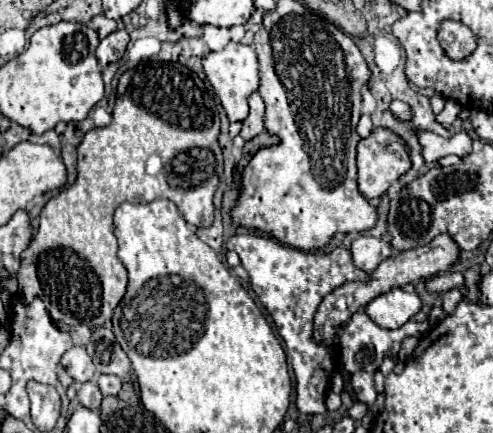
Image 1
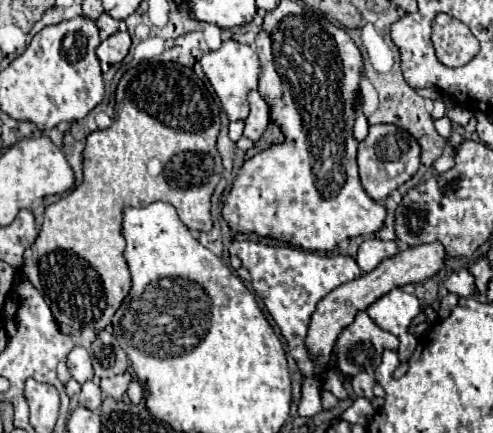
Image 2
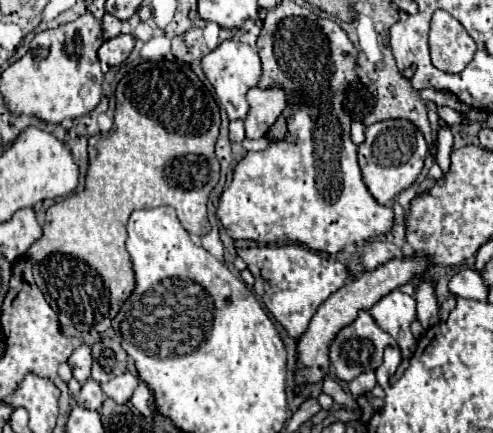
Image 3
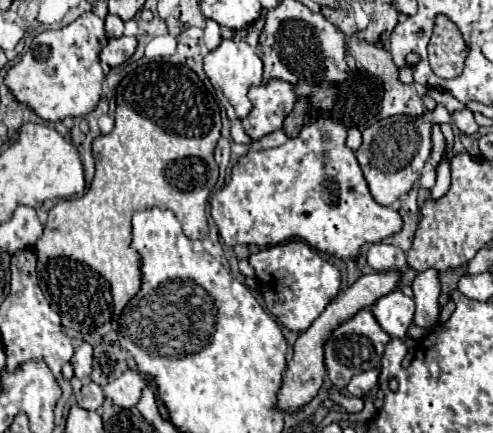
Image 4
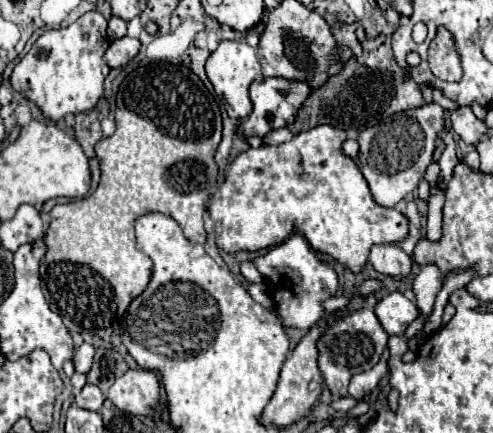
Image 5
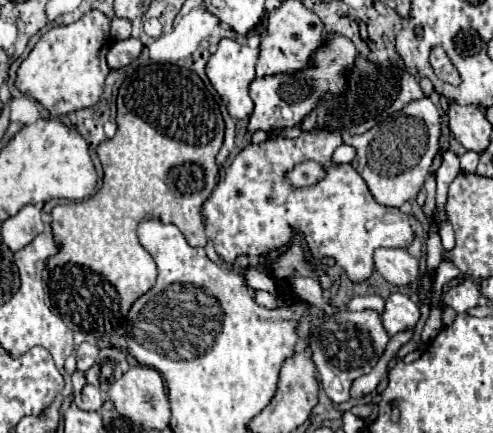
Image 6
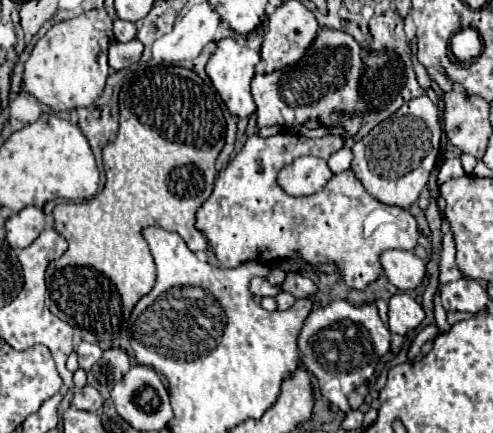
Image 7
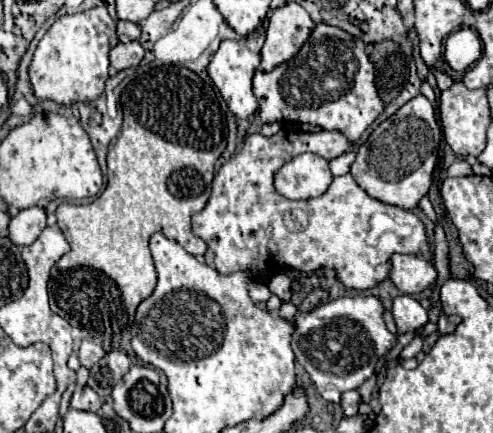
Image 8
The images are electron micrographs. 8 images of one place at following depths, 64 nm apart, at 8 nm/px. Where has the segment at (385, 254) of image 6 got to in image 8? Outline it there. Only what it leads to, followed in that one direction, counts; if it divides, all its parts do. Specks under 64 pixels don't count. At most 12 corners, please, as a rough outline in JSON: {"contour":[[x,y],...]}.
{"contour":[[392,254],[390,280],[404,294],[434,284],[422,256]]}

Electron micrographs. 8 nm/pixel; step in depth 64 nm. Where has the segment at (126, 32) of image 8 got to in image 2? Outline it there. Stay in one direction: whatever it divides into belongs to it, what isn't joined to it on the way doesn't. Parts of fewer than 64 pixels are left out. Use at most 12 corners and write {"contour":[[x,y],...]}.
{"contour":[[102,14],[94,24],[100,30],[100,38],[118,30],[120,22]]}

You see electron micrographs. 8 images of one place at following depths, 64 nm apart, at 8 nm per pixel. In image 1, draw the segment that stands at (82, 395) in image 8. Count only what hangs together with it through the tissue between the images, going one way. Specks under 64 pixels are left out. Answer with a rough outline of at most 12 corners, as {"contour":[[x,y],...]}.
{"contour":[[84,382],[78,400],[90,410],[98,410],[102,392],[96,382]]}

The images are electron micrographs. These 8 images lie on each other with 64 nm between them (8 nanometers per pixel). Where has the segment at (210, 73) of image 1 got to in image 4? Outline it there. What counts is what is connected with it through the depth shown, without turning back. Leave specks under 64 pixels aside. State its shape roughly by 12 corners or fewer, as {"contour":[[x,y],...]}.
{"contour":[[222,40],[204,72],[229,119],[246,118],[262,60],[244,40]]}

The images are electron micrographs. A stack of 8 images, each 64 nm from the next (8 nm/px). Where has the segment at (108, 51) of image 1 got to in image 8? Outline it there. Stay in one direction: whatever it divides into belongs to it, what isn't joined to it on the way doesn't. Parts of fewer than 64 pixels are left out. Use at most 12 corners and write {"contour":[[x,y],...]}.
{"contour":[[138,40],[120,42],[110,50],[110,66],[138,66],[144,48]]}

